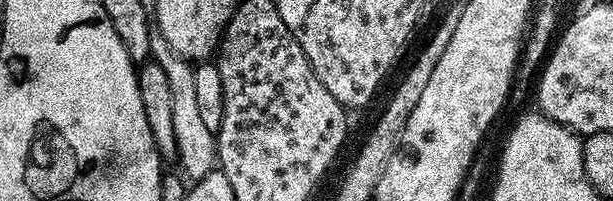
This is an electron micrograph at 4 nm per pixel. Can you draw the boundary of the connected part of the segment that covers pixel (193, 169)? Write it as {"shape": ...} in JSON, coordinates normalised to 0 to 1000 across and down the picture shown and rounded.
{"shape":[[[254,154],[246,174],[243,279],[259,333],[266,333],[272,373],[272,413],[279,433],[279,517],[285,532],[285,577],[281,597],[285,607],[292,841],[310,905],[318,910],[338,876],[346,841],[356,836],[356,811],[352,677],[336,632],[321,527],[316,328],[292,274],[285,274],[285,254],[279,254],[279,214],[272,214],[272,194],[266,194],[266,174]]]}

